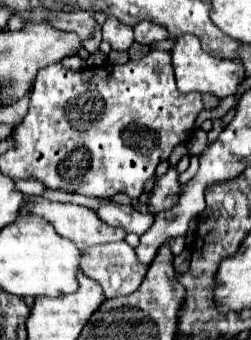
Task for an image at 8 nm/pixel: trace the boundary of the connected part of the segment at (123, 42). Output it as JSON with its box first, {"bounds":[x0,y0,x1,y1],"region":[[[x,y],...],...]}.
{"bounds":[103,18,133,50],"region":[[[107,18],[103,24],[103,40],[107,40],[113,50],[129,50],[133,42],[133,28],[121,24],[121,20]]]}

